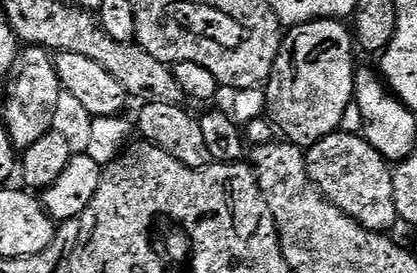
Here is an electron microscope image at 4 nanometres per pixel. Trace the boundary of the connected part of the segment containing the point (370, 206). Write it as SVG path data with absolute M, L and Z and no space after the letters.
M360 133L328 134L305 150L305 168L321 197L363 228L389 232L393 225L398 225L393 170L386 158Z

